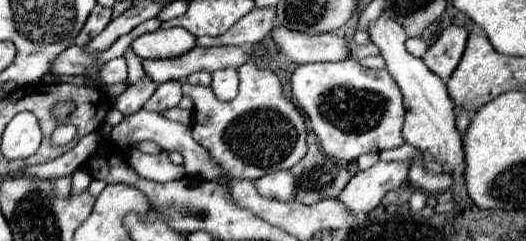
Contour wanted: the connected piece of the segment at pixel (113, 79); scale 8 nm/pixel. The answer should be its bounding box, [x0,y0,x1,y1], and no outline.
[99,58,127,86]

